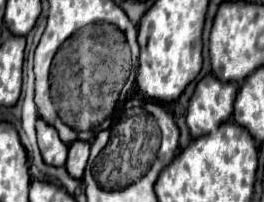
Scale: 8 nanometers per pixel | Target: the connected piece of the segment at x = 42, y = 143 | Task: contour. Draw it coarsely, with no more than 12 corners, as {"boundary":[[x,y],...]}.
{"boundary":[[37,119],[37,141],[43,161],[63,167],[67,145],[55,127]]}

